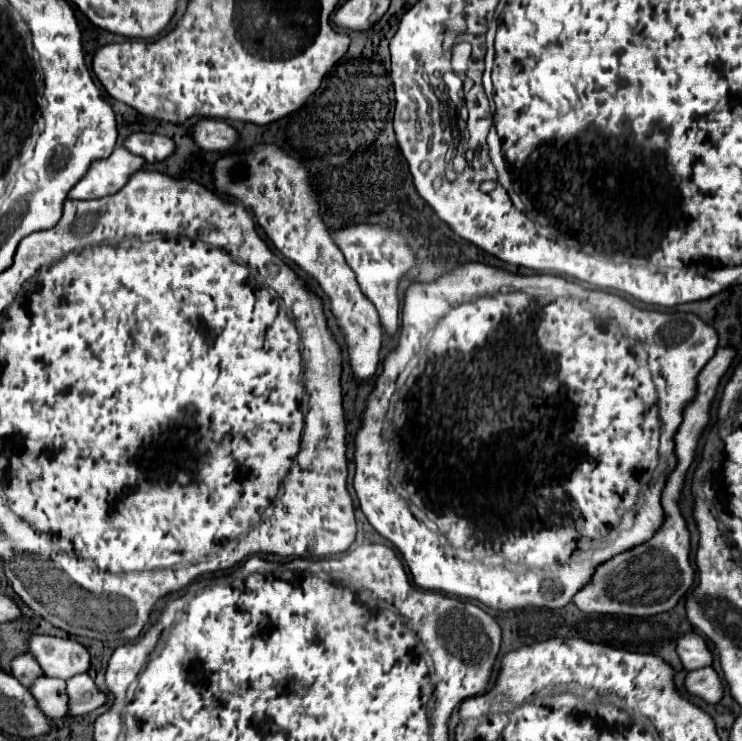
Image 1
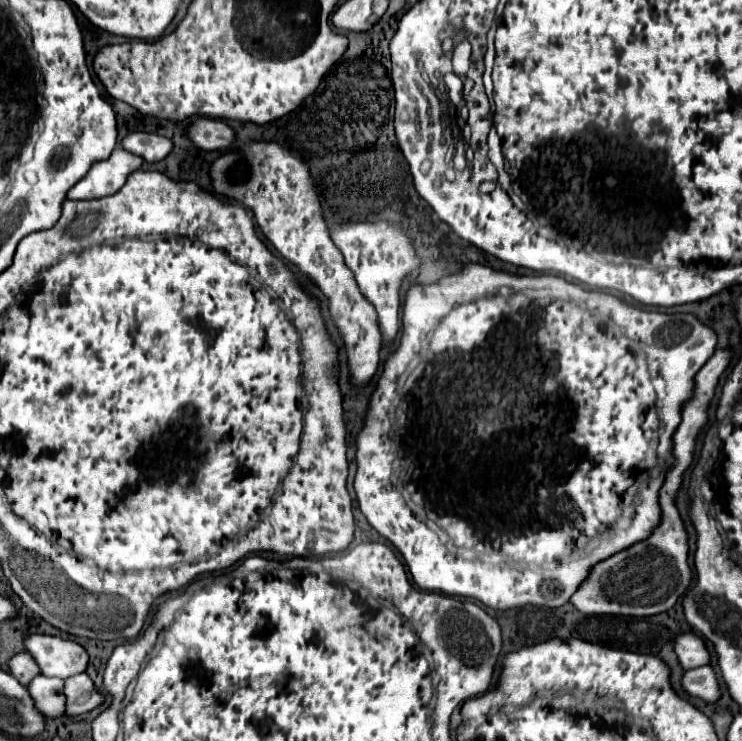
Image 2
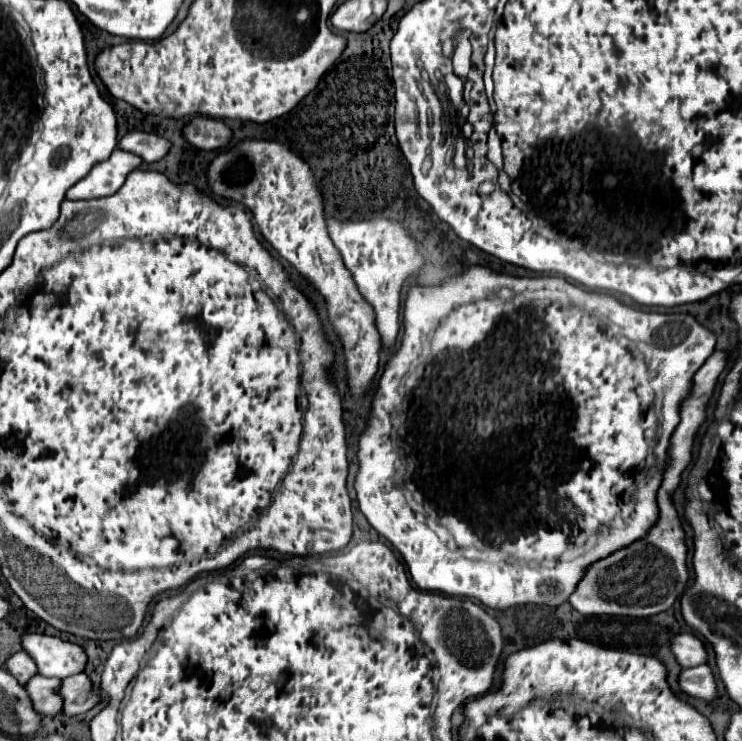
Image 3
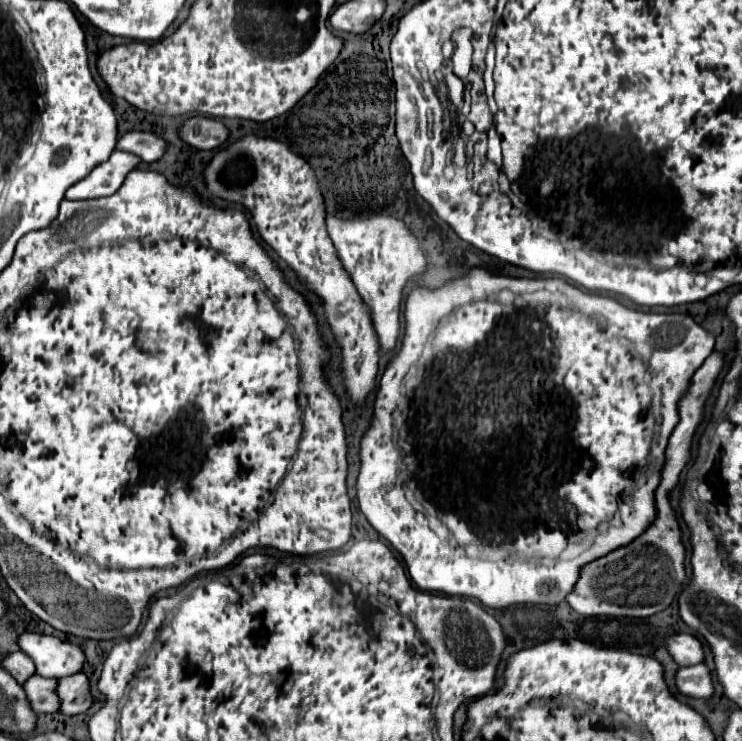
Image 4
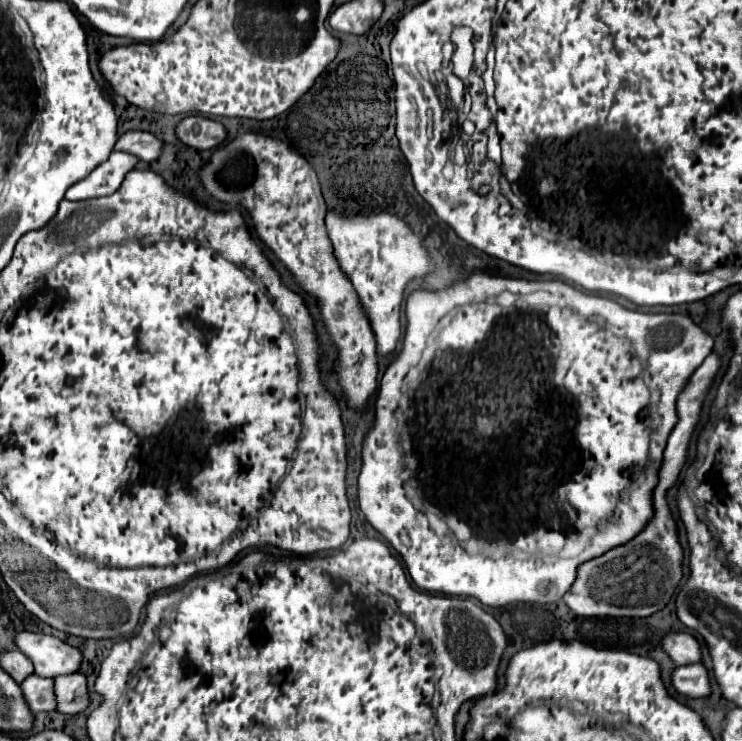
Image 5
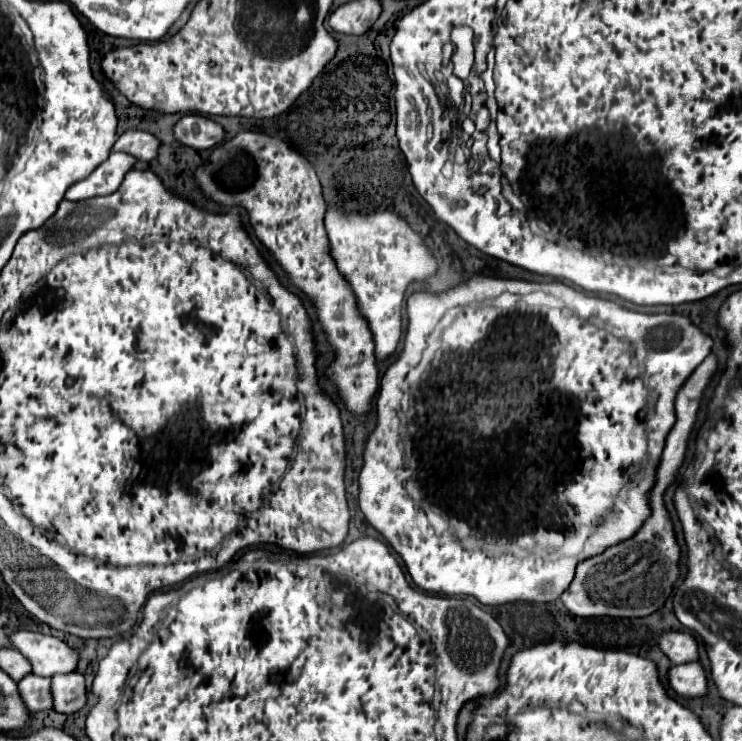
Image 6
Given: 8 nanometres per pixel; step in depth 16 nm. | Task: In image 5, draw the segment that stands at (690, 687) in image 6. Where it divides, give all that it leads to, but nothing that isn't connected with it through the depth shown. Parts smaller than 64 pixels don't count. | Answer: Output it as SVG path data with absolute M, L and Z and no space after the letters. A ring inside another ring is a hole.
M690 664L690 666L678 666L672 676L674 688L692 698L708 698L712 694L710 674L704 664Z

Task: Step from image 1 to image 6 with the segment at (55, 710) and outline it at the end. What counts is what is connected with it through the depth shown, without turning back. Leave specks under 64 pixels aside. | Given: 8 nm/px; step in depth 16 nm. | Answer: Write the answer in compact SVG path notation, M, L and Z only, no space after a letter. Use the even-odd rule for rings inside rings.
M28 674L18 682L22 700L26 702L30 712L44 712L52 710L52 690L50 678L42 678L36 674Z

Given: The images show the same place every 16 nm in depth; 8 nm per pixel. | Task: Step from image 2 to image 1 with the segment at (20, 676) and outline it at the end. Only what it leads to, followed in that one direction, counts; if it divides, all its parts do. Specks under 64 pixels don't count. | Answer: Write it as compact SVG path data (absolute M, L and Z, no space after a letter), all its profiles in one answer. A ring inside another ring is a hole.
M20 654L18 658L12 660L12 676L24 686L30 688L36 678L44 676L40 664L34 660L32 654Z

